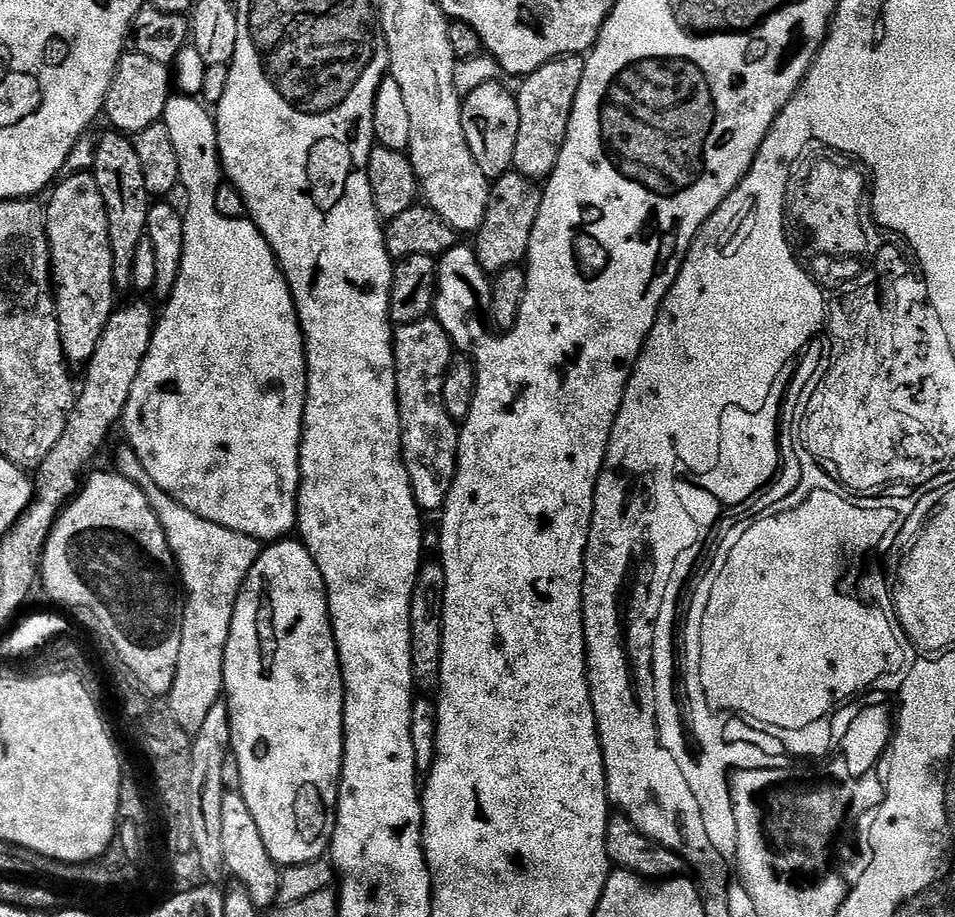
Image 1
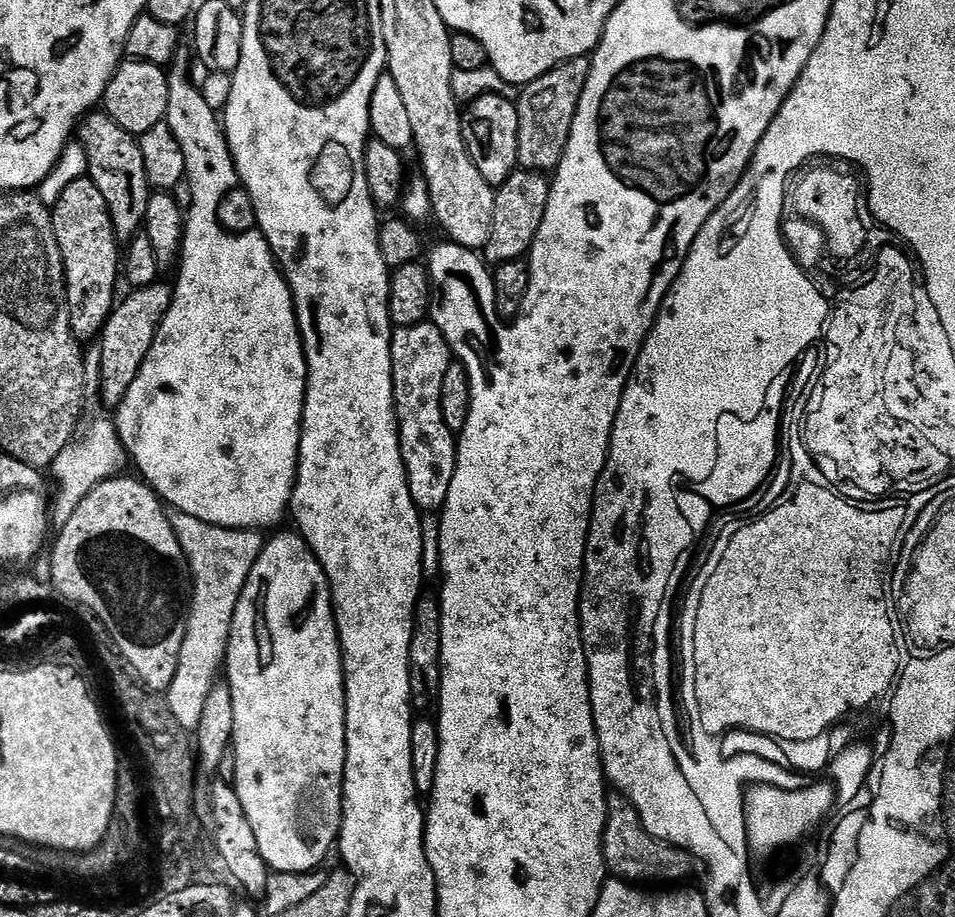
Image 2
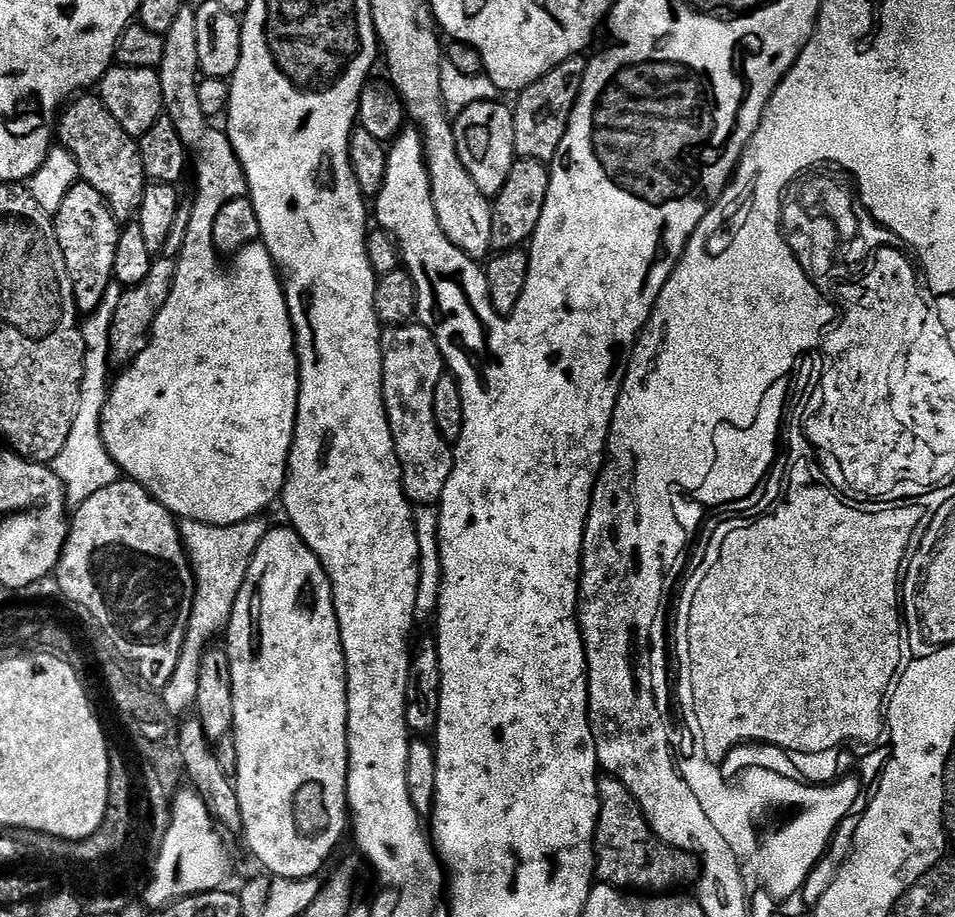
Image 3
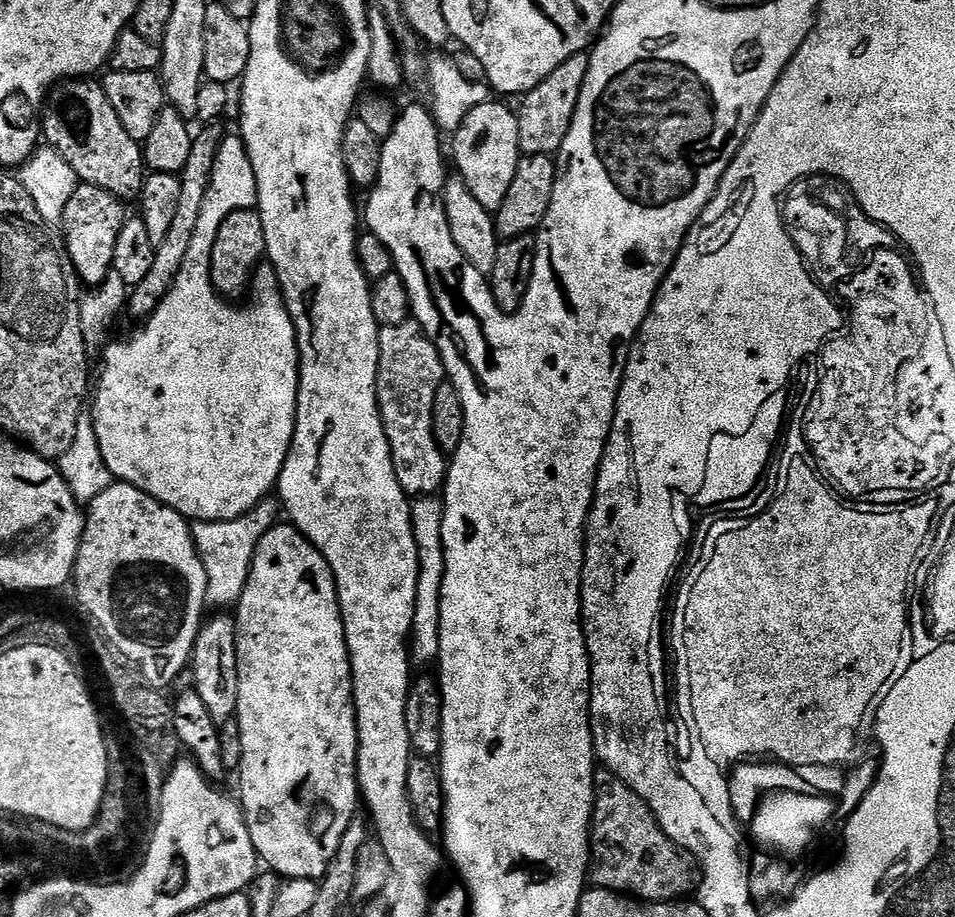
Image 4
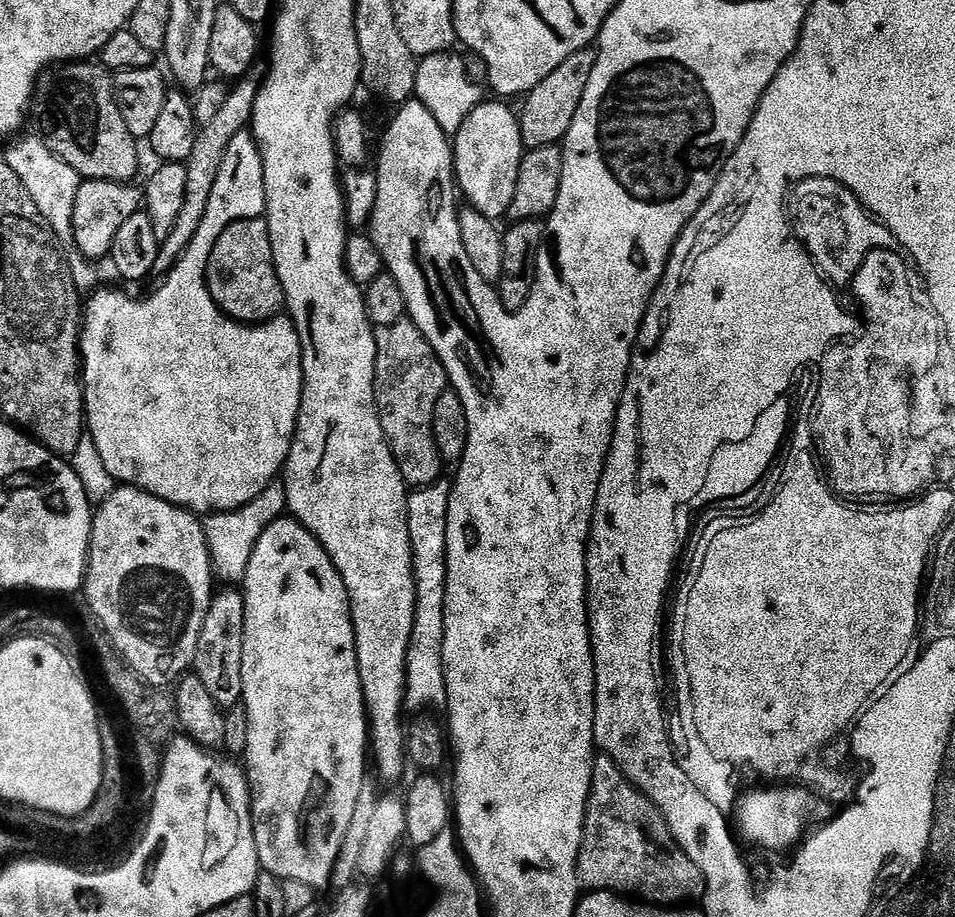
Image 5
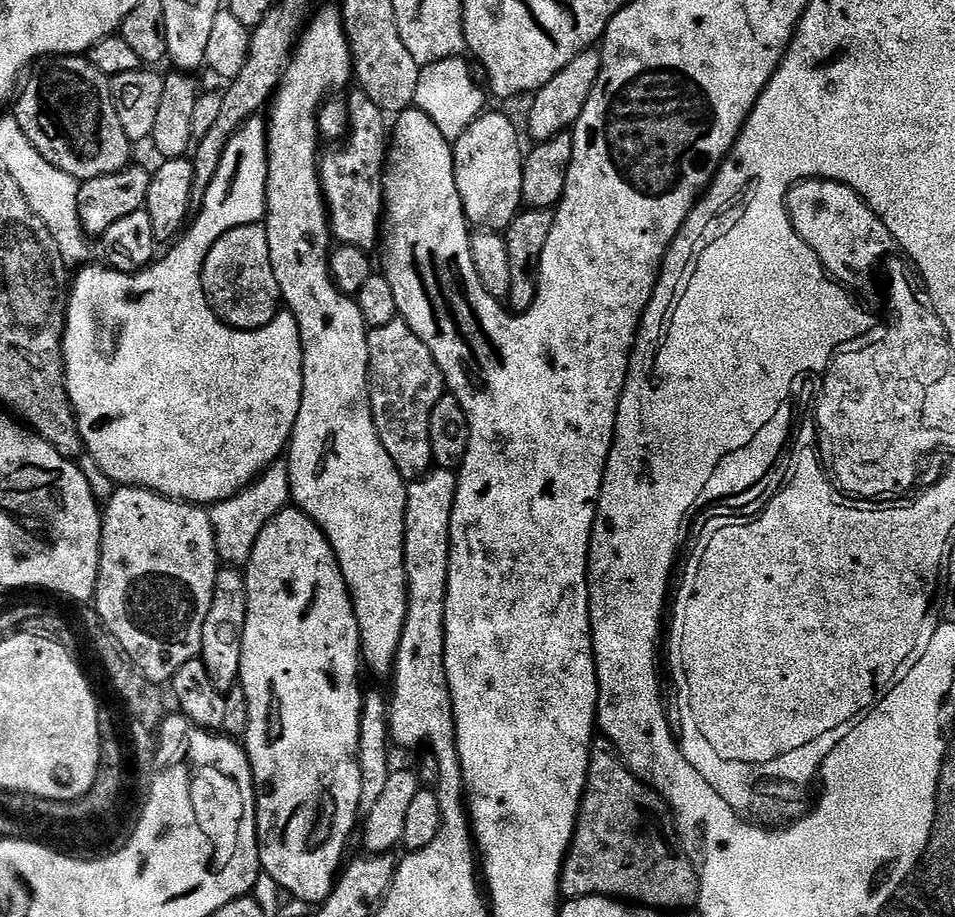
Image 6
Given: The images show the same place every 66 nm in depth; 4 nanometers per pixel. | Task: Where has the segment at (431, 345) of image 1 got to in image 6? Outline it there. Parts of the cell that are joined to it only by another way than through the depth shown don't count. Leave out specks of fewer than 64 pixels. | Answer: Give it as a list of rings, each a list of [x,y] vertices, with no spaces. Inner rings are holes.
[[[402,319],[371,329],[368,333],[368,349],[368,393],[378,438],[382,446],[386,446],[386,454],[390,454],[394,466],[398,466],[401,478],[405,482],[420,480],[434,468],[430,446],[430,410],[434,410],[438,398],[445,395],[444,375],[440,373],[438,362],[434,362],[434,354],[430,354],[430,346],[426,346],[426,342],[422,342],[422,338],[418,338],[418,334],[414,334],[414,330],[410,330],[410,326]]]

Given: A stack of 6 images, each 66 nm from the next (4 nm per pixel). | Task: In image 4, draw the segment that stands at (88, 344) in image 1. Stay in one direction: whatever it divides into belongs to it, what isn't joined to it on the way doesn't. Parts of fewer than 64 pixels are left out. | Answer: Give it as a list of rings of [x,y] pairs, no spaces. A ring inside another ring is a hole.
[[[81,182],[74,190],[74,198],[70,198],[64,211],[62,239],[68,248],[70,262],[80,275],[81,285],[98,286],[112,271],[114,242],[118,242],[118,230],[122,230],[126,219],[124,208],[125,201],[98,186]]]

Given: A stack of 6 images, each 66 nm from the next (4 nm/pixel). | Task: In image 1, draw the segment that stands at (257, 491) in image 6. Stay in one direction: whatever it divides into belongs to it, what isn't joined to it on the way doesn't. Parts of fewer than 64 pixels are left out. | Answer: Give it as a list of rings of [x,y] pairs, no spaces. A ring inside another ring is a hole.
[[[121,446],[121,448],[117,450],[116,465],[114,465],[114,468],[119,475],[125,476],[130,482],[137,484],[146,494],[146,498],[150,502],[154,514],[158,514],[158,522],[162,522],[162,530],[170,542],[170,550],[176,559],[176,567],[182,581],[183,591],[186,593],[186,599],[184,602],[184,621],[182,622],[182,650],[178,650],[178,670],[174,674],[174,682],[172,683],[172,689],[168,691],[166,703],[169,710],[174,714],[174,722],[178,722],[178,726],[182,726],[182,730],[194,734],[198,730],[202,730],[202,726],[206,723],[207,716],[210,715],[210,710],[214,710],[214,706],[221,703],[222,697],[224,696],[224,659],[226,658],[226,642],[230,638],[230,622],[234,618],[234,606],[238,602],[238,594],[242,590],[242,586],[246,582],[246,578],[250,574],[254,562],[260,557],[262,544],[261,541],[250,538],[246,534],[238,534],[234,530],[226,530],[226,526],[218,526],[218,522],[206,522],[206,518],[198,518],[198,514],[194,514],[194,510],[186,510],[186,506],[182,506],[178,501],[172,500],[170,494],[166,494],[166,490],[162,490],[158,486],[158,482],[154,482],[154,478],[150,478],[150,474],[146,474],[146,470],[142,466],[138,454],[134,454],[132,448]]]

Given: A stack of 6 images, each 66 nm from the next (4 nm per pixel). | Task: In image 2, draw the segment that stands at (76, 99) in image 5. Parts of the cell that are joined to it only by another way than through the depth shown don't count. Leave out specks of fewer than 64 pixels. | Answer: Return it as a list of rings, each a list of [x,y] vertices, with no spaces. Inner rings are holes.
[[[93,110],[79,125],[78,143],[86,150],[87,179],[92,180],[94,186],[102,190],[102,198],[106,198],[110,222],[117,241],[132,241],[134,237],[141,235],[148,199],[153,194],[153,189],[148,186],[139,139],[122,130],[122,126],[118,126],[118,122],[114,122],[114,118],[110,118],[107,112]]]

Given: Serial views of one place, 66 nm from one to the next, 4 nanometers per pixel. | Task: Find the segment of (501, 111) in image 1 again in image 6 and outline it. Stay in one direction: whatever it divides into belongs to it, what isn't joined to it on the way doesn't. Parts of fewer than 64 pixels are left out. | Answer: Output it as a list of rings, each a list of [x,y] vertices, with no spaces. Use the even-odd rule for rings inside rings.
[[[485,111],[454,141],[454,178],[462,198],[469,225],[480,230],[506,230],[522,208],[522,170],[524,156],[520,152],[520,136],[508,116]]]

